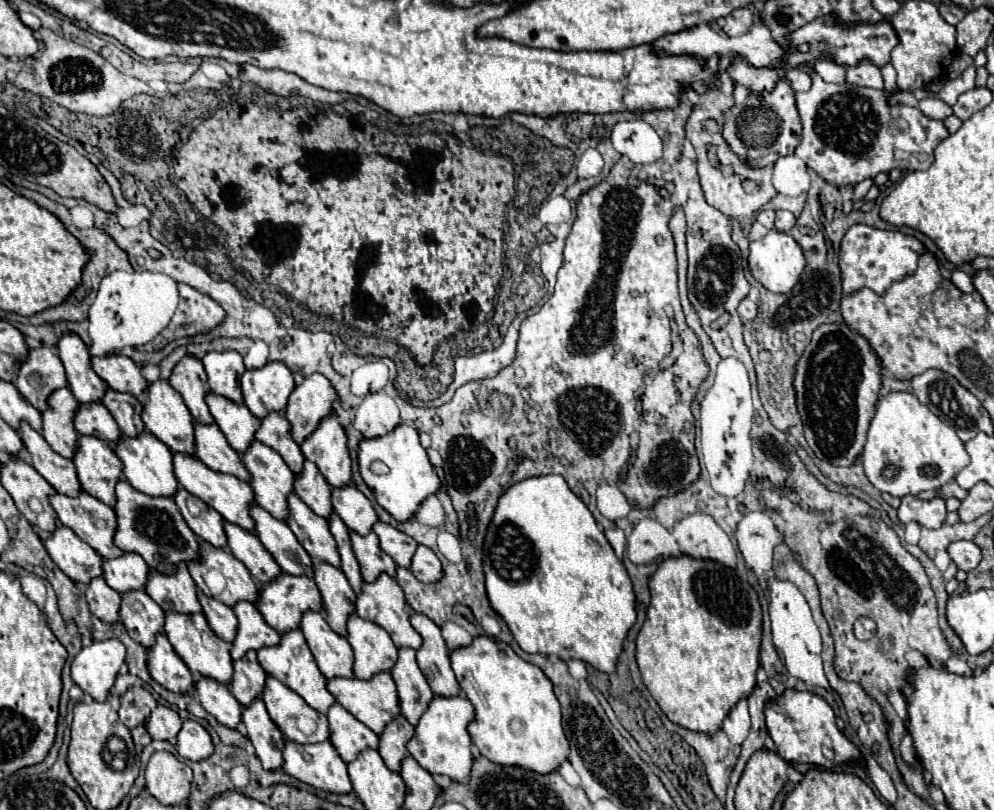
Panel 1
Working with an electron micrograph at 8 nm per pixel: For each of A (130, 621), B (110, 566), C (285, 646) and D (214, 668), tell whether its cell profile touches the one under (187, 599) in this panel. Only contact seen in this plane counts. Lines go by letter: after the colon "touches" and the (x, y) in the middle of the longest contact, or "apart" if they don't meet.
A: touches (154, 601)
B: touches (147, 580)
C: apart
D: touches (183, 613)

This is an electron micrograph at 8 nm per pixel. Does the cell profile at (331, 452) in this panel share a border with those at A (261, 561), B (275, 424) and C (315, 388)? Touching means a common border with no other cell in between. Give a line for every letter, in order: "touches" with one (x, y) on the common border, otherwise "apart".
A: apart
B: touches (302, 452)
C: touches (317, 426)

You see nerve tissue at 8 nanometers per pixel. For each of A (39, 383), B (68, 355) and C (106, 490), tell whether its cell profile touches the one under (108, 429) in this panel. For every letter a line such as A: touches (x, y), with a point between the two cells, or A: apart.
A: apart
B: touches (90, 402)
C: touches (97, 438)

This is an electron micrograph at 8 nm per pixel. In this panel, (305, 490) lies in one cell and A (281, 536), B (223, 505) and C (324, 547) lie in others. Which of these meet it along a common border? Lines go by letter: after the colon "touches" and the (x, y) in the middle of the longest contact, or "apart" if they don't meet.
A: apart
B: apart
C: touches (310, 507)

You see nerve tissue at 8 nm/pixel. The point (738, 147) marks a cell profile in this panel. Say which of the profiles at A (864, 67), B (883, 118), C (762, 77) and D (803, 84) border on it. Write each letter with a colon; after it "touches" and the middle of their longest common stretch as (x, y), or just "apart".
A: apart
B: touches (800, 121)
C: touches (769, 90)
D: touches (789, 84)

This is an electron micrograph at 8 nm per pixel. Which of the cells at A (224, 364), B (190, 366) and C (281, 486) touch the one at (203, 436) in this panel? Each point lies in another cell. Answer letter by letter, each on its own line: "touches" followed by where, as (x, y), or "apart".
A: apart
B: touches (203, 424)
C: touches (245, 467)

